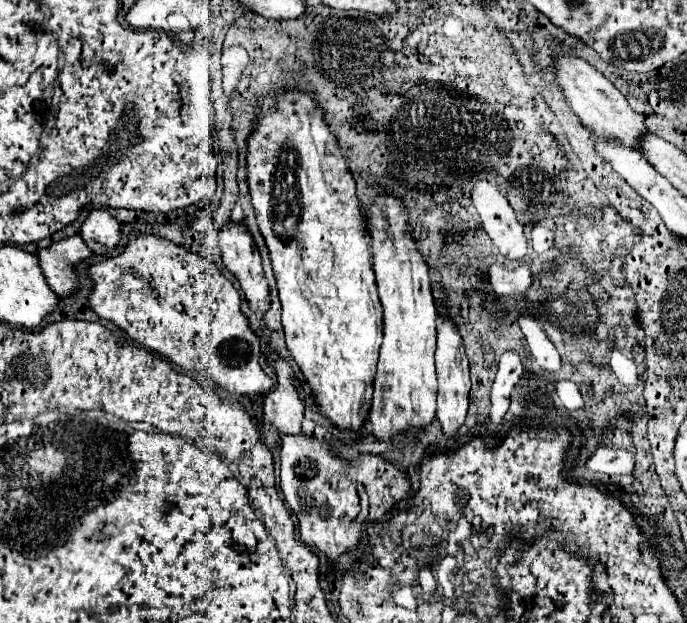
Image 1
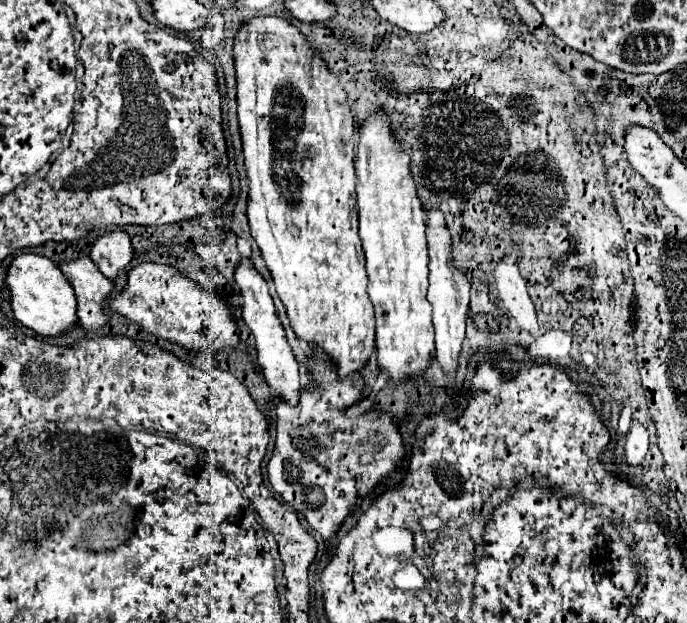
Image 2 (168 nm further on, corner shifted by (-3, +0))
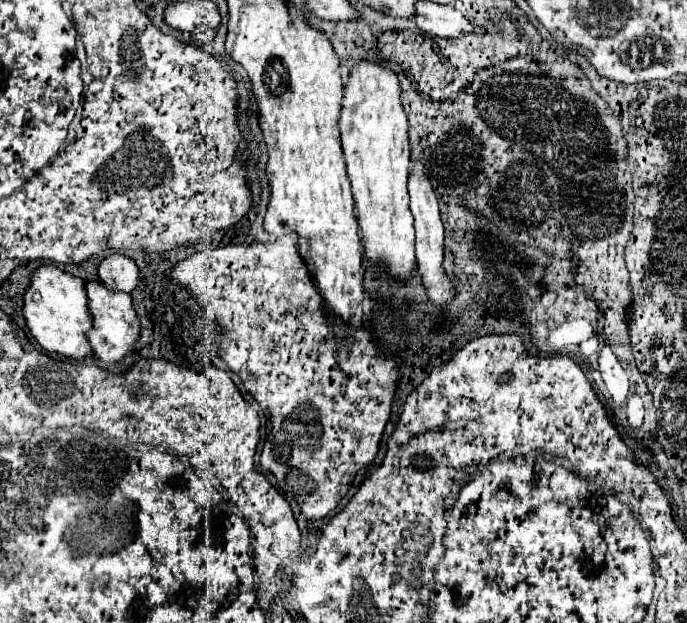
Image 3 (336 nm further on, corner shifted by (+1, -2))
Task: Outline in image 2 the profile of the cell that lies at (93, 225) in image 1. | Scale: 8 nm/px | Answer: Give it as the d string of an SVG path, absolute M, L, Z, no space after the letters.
M123 230L105 232L103 236L99 236L93 242L93 248L91 248L89 256L91 256L91 260L95 260L99 270L109 280L115 280L117 272L123 270L133 258L133 248L131 248L129 234L123 232Z

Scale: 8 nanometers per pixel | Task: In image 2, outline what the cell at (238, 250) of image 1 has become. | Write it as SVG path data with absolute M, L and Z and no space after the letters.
M241 258L235 268L235 284L239 286L241 298L243 298L243 320L251 328L255 340L257 340L257 354L259 364L263 368L265 380L273 394L277 394L277 400L285 400L287 404L297 404L301 396L301 382L299 382L299 364L287 344L285 330L277 318L273 298L269 294L265 278L255 270L249 258Z

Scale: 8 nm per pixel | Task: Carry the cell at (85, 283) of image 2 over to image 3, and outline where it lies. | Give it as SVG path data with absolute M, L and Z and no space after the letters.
M87 282L87 296L89 310L93 316L93 330L89 332L89 340L93 344L95 354L105 362L121 362L129 352L135 350L141 334L141 322L131 304L131 296L111 292L101 282Z

